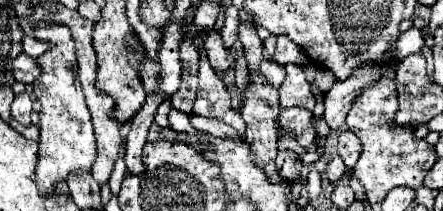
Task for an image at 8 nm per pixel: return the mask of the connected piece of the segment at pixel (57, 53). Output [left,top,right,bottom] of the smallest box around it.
[32,22,96,190]

